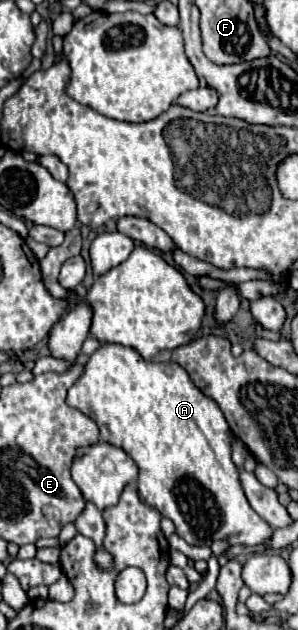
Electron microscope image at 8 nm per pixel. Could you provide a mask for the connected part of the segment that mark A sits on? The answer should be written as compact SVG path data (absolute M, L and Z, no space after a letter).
M102 343L98 351L94 351L88 359L88 363L84 365L84 373L82 377L68 389L68 397L66 403L78 411L82 411L86 417L92 417L100 429L100 441L122 447L138 465L138 493L142 497L142 501L154 509L158 509L162 513L162 517L168 517L174 521L176 525L176 533L186 539L190 545L210 545L216 539L226 539L226 541L236 541L242 545L260 545L264 541L268 541L272 537L272 527L250 507L242 485L240 485L240 471L238 467L232 463L230 459L230 445L232 445L232 433L230 427L226 423L226 419L222 417L222 411L218 409L218 403L212 397L206 397L192 381L190 375L186 373L186 369L182 369L178 363L162 363L162 361L144 361L134 349L124 347L124 345L114 345L114 343Z

